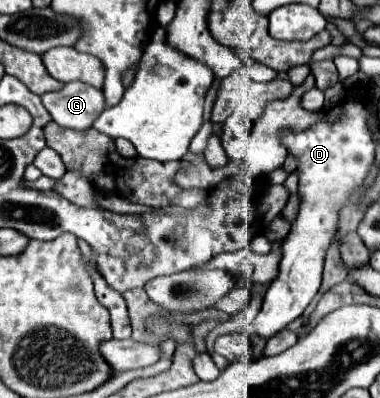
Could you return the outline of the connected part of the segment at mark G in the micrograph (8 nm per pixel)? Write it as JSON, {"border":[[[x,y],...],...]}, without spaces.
{"border":[[[83,81],[65,83],[59,91],[43,93],[41,101],[55,123],[77,131],[91,127],[91,121],[95,121],[105,107],[101,89],[95,89]]]}

